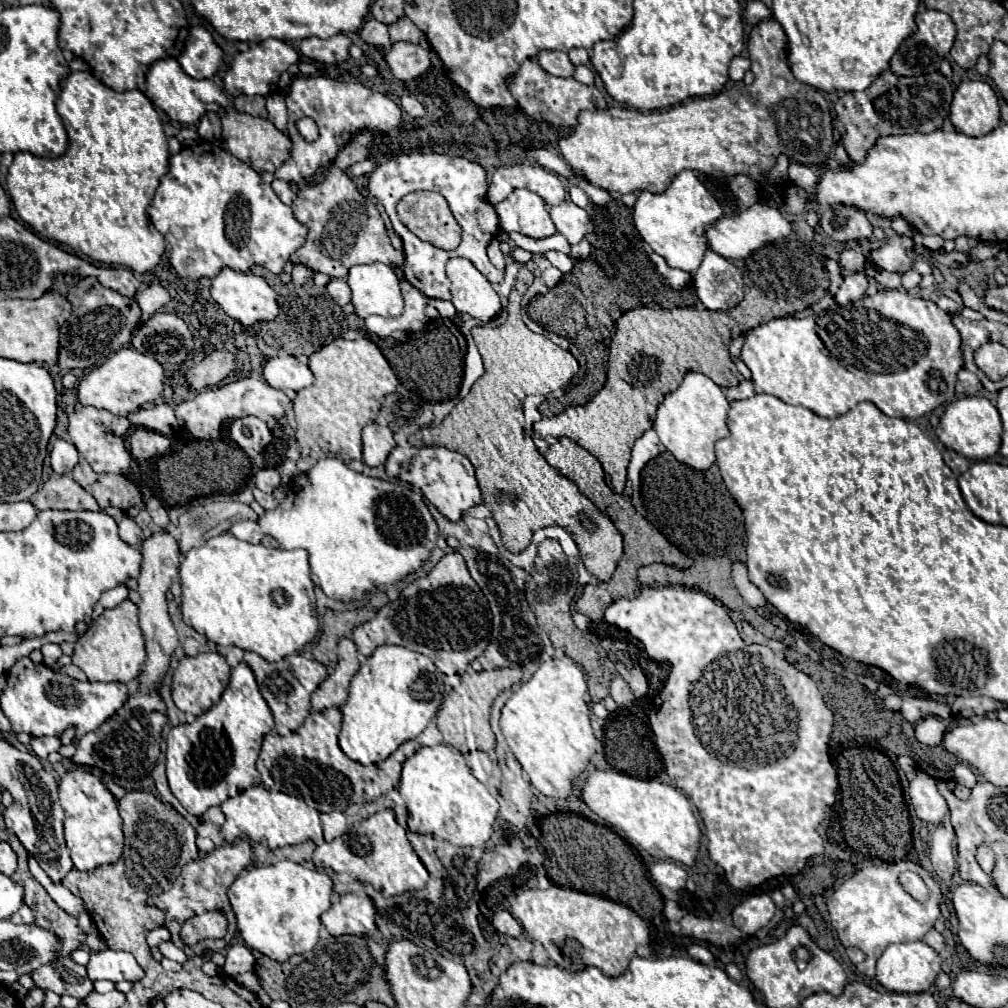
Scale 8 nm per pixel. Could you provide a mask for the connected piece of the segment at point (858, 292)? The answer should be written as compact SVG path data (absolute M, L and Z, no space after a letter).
M852 272L852 274L844 276L844 282L842 282L840 290L836 292L836 302L846 304L846 302L860 300L864 296L866 288L868 288L866 274L864 272Z

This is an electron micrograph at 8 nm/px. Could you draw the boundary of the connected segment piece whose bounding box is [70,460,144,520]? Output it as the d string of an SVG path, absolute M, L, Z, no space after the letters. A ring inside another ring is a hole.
M80 460L70 476L98 500L106 514L116 520L134 518L140 510L144 510L140 488L120 474L96 474L88 462Z

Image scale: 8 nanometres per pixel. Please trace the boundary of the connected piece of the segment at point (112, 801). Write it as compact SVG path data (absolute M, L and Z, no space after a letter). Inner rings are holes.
M78 768L70 770L60 780L60 806L64 808L64 834L70 848L72 862L78 870L94 870L104 864L114 864L124 848L122 818L118 814L116 798L90 772Z

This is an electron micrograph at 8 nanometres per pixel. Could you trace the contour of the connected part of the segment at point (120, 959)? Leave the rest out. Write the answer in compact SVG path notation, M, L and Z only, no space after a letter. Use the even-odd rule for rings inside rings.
M96 952L90 954L90 962L86 964L88 978L94 980L110 980L110 982L138 982L144 978L144 970L136 962L136 958L128 952Z

